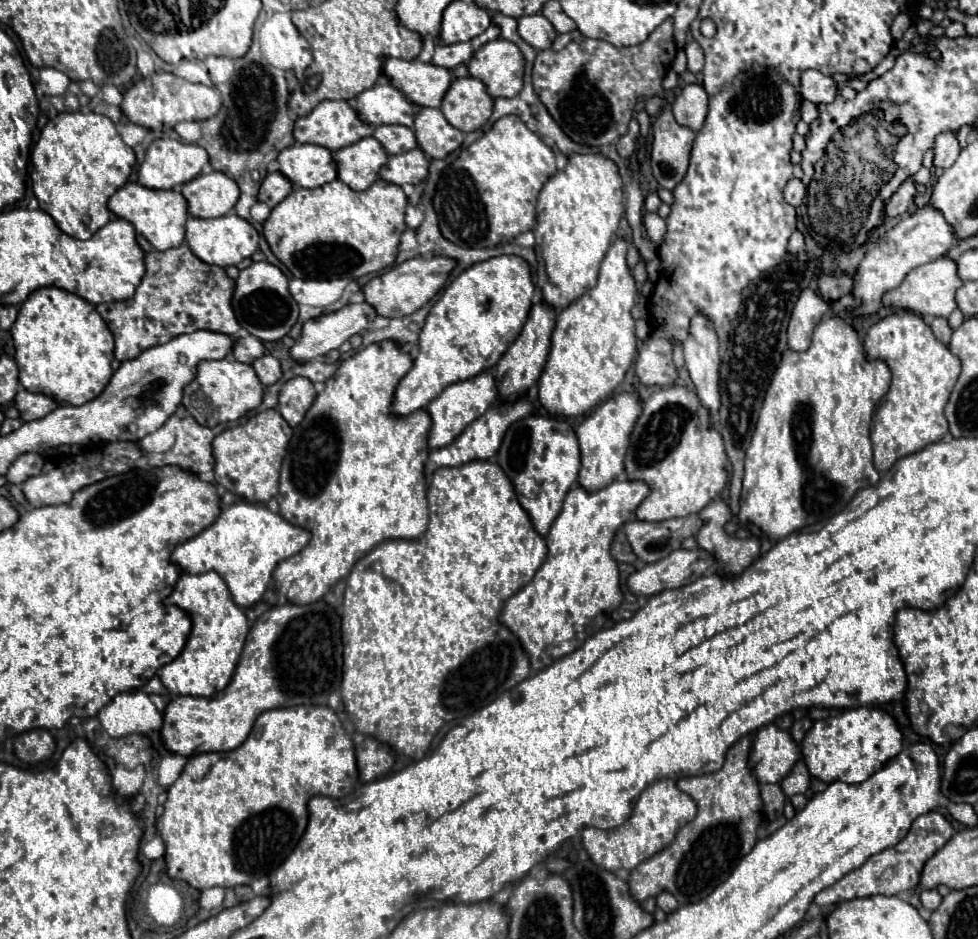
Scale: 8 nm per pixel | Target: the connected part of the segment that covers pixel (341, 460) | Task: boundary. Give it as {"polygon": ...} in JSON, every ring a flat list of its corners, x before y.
{"polygon":[[392,341,368,345,340,363,334,377,324,383,324,393,316,397,304,421,294,429,288,453,282,461,276,501,280,505,280,515,288,523,310,531,312,537,300,553,284,559,272,575,278,593,294,605,310,605,322,599,330,587,346,579,354,563,378,543,386,539,412,541,426,531,428,501,424,463,428,459,430,417,426,411,414,411,406,417,396,417,390,411,394,389,410,367,410,355,396,349]]}

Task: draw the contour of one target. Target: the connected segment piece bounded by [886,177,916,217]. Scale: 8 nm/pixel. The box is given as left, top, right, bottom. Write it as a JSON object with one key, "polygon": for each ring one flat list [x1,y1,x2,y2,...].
{"polygon":[[914,177,906,179,898,191,892,195,892,199,886,203,886,217,896,217,896,215,904,215,914,199,914,193,916,193,916,183,914,183]]}

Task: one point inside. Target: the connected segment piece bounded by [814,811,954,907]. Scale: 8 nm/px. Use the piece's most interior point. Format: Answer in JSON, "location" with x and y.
{"location":[896,869]}

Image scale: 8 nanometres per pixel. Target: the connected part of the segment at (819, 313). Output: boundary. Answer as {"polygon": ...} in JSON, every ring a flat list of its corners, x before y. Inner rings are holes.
{"polygon":[[804,289,800,299,794,305,790,323,788,323,788,349,806,351,812,341,814,327,830,313,830,305,822,301,812,289]]}

